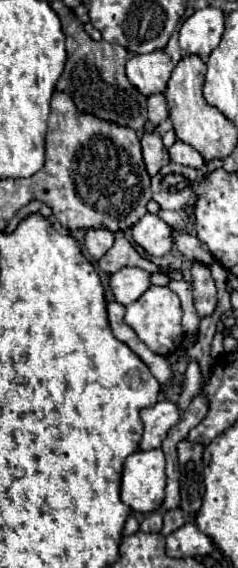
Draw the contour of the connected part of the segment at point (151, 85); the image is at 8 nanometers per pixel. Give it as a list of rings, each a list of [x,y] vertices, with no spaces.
[[[164,51],[134,55],[126,63],[126,75],[130,83],[136,85],[136,89],[144,95],[164,93],[172,69],[174,69],[174,63]]]

